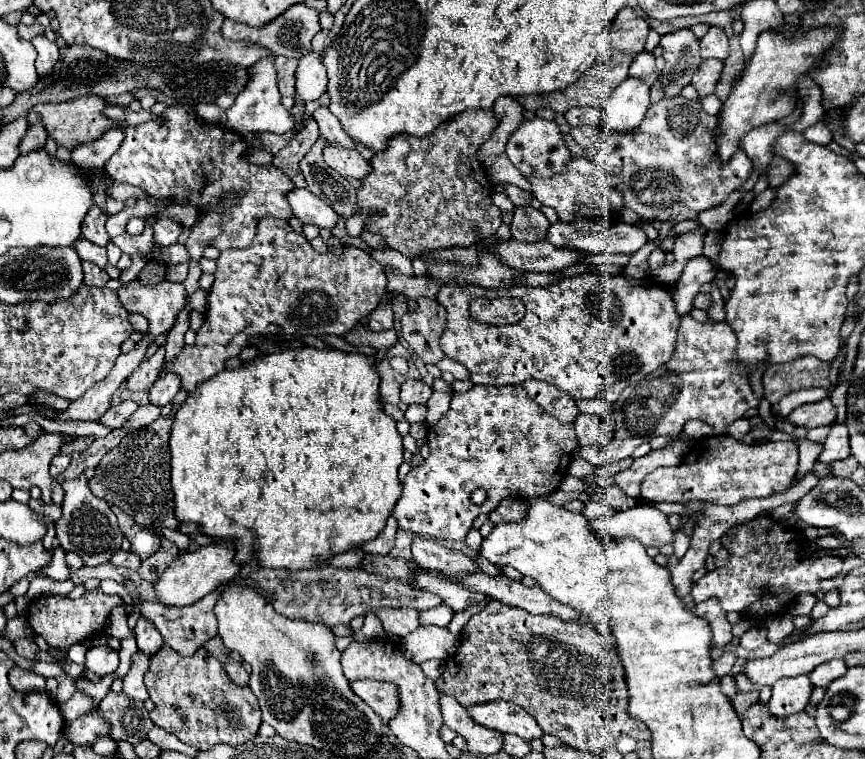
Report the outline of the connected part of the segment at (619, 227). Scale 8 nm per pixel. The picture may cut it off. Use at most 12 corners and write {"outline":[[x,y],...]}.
{"outline":[[624,221],[556,223],[548,243],[632,255],[648,235]]}

